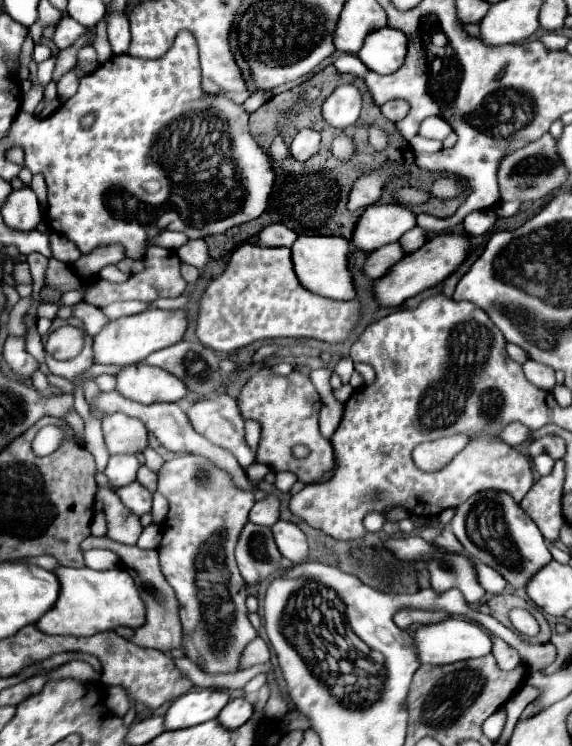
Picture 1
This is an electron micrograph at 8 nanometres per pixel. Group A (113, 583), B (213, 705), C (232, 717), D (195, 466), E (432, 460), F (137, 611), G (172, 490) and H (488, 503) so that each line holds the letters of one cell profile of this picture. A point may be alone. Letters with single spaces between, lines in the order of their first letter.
A F
B
C
D G
E
H

